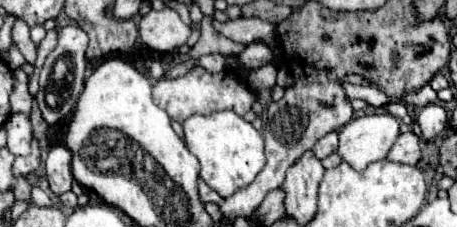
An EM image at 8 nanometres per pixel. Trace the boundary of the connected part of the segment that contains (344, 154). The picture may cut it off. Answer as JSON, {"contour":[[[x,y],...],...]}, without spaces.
{"contour":[[[375,113],[375,115],[363,115],[361,119],[353,119],[349,121],[341,131],[339,131],[339,157],[343,161],[347,161],[353,169],[361,171],[365,169],[369,163],[373,161],[381,161],[387,157],[391,145],[395,143],[395,139],[399,137],[399,121],[397,117],[389,115],[389,113]]]}

